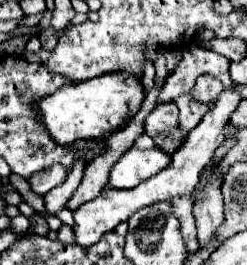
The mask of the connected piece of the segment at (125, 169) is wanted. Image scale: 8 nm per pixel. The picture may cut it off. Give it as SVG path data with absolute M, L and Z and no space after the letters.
M142 134L112 166L106 188L134 188L142 180L166 168L166 164L170 164L170 156L160 150L150 136Z

